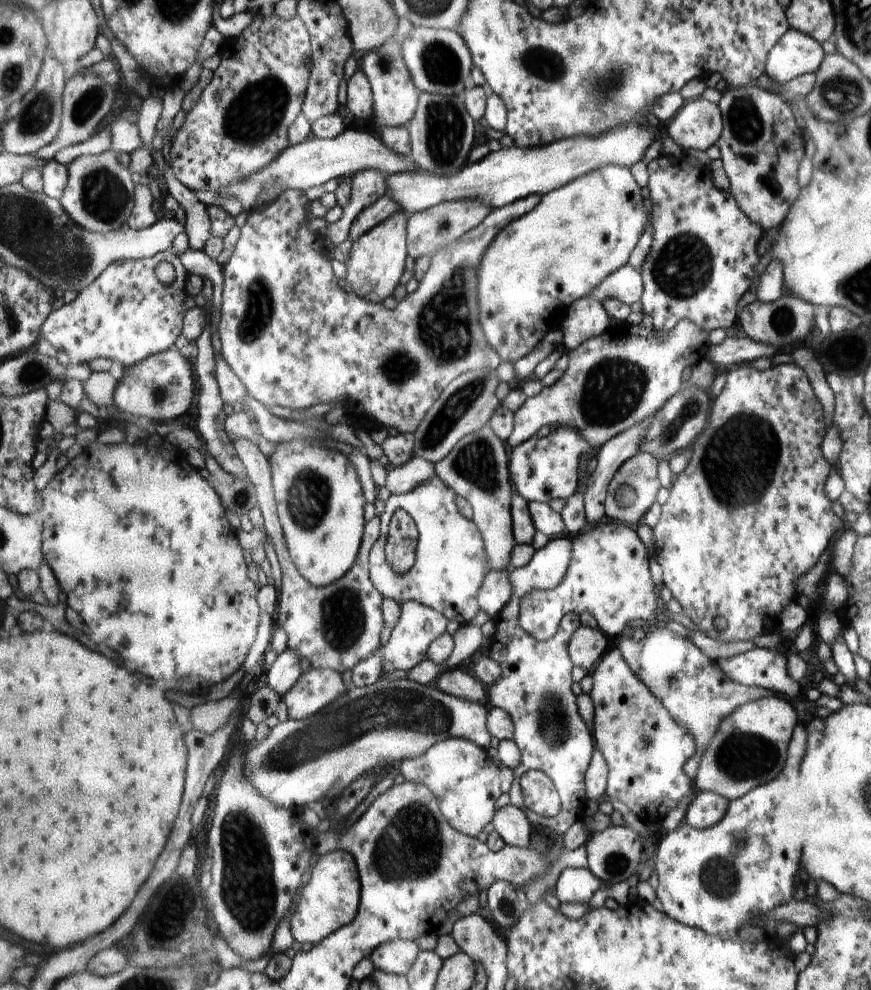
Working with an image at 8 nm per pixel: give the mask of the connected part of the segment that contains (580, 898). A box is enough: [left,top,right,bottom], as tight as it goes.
[555,868,603,904]

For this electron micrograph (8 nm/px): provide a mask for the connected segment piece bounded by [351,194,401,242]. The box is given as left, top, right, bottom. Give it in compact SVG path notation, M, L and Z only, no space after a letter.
M387 194L377 204L373 204L369 210L365 210L361 216L357 216L357 222L351 228L351 242L359 242L373 228L381 226L385 220L391 220L391 216L395 216L395 212L399 210L401 206Z

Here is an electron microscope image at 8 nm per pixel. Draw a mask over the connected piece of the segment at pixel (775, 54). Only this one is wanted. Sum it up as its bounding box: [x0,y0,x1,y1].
[765,28,825,86]

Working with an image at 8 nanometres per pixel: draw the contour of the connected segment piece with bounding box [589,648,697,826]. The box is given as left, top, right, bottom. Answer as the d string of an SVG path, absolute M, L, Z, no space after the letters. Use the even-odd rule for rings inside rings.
M609 648L603 660L589 674L593 678L589 698L593 702L595 744L609 770L605 800L619 800L621 804L625 804L635 814L641 826L663 824L669 810L675 808L675 804L691 790L691 778L685 774L685 770L681 770L681 766L687 764L687 760L693 756L697 748L695 740L689 728L675 722L673 716L663 708L663 704L649 692L649 688L631 672L619 648Z

